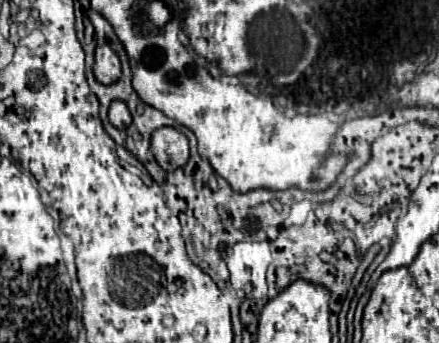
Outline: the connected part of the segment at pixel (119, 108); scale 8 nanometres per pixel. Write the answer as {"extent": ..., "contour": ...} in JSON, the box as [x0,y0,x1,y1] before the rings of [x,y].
{"extent":[109,101,131,129],"contour":[[[113,101],[109,107],[109,121],[117,129],[125,129],[131,123],[131,113],[123,101]]]}

